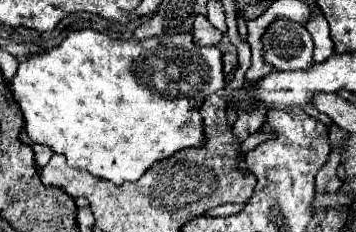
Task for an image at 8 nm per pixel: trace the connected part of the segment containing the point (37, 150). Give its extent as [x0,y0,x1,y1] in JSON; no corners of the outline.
[20,131,52,167]

